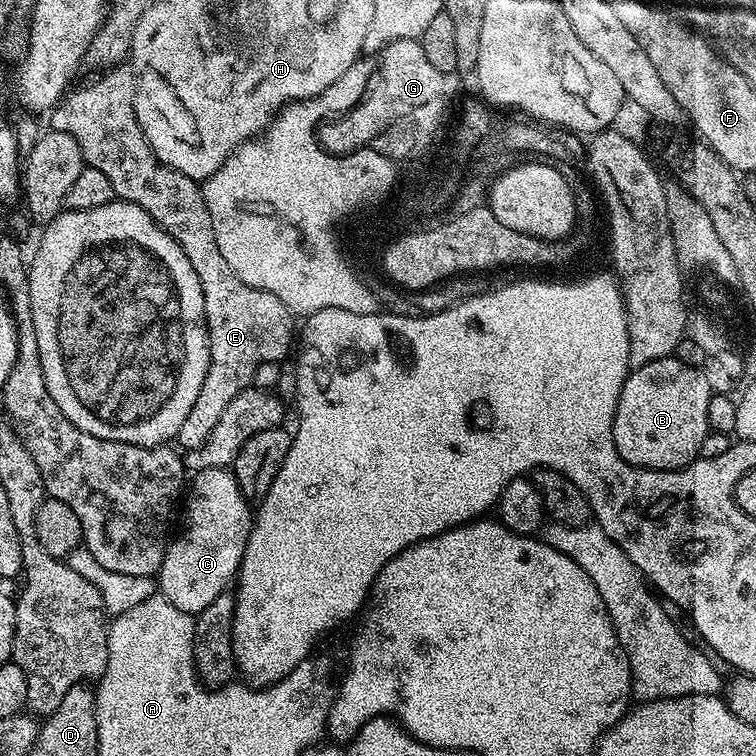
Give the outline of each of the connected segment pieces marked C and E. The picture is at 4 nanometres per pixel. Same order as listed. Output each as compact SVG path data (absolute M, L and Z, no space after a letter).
M207 468L195 473L188 491L182 508L182 516L184 512L182 530L177 537L175 535L169 541L167 552L163 556L162 566L156 575L156 581L161 597L164 597L182 612L195 616L205 609L218 594L224 592L229 587L228 582L231 578L233 581L237 575L242 554L245 553L246 542L249 540L254 514L251 505L242 495L241 488L229 469Z
M113 66L93 76L96 76L93 80L80 85L77 83L61 96L56 107L51 109L50 128L54 132L70 134L70 138L78 142L78 150L82 150L85 165L94 170L102 170L102 174L106 174L106 179L110 182L113 193L119 199L142 206L142 210L146 210L146 214L154 218L156 225L166 230L166 234L170 234L170 238L174 238L178 246L182 246L182 254L190 258L190 266L194 266L194 274L198 274L204 299L204 321L208 323L210 366L202 382L202 390L198 390L198 398L194 398L194 406L190 406L190 414L186 414L186 422L182 422L175 443L184 450L200 448L206 442L206 438L210 438L214 426L218 426L218 418L226 414L226 406L230 406L230 401L238 398L241 390L252 384L254 370L258 370L262 362L283 361L283 356L291 350L292 344L294 348L294 316L282 301L274 298L274 294L242 282L242 278L238 278L238 274L230 270L226 258L222 258L222 250L218 250L218 242L214 238L214 222L210 222L210 210L206 210L201 185L186 178L181 172L161 164L152 147L146 142L144 131L136 117L136 73L131 67Z

